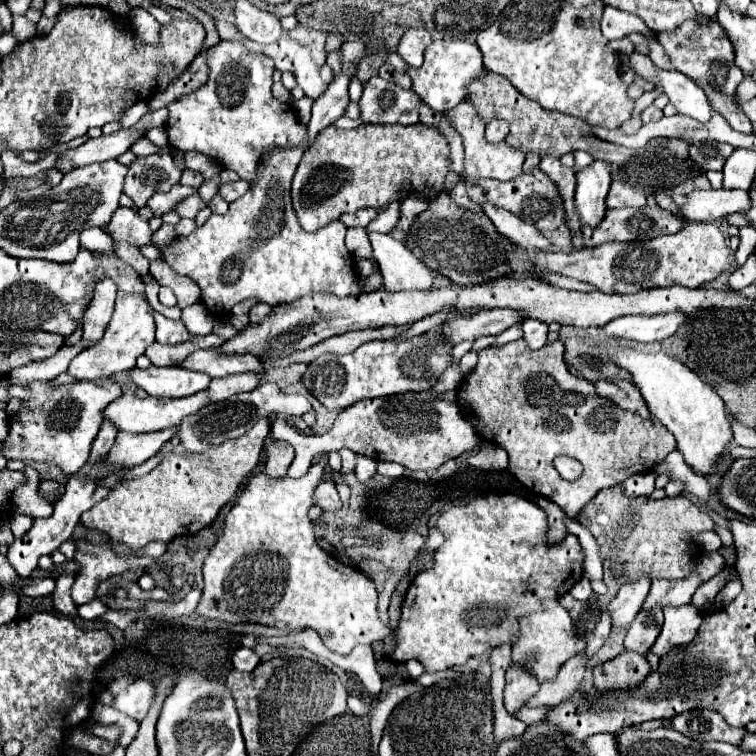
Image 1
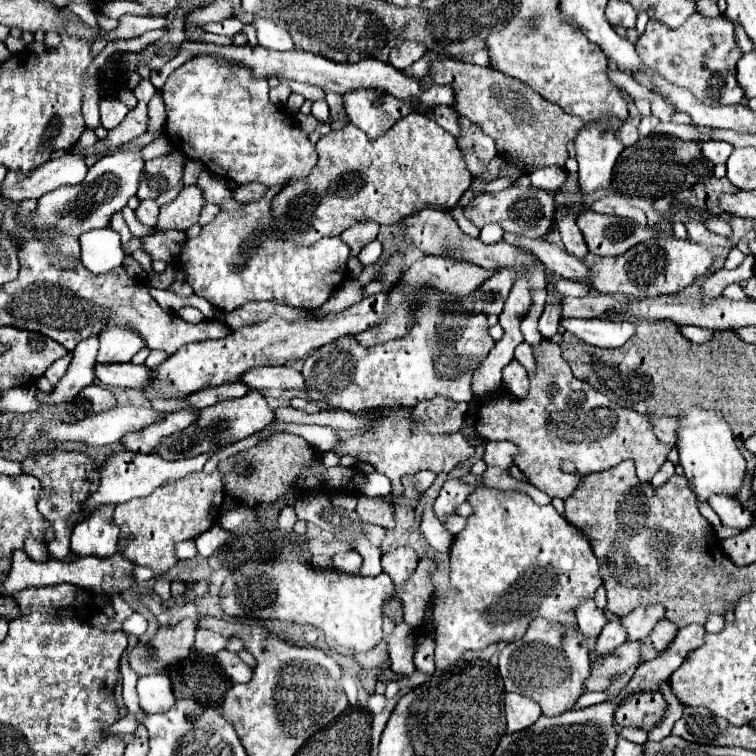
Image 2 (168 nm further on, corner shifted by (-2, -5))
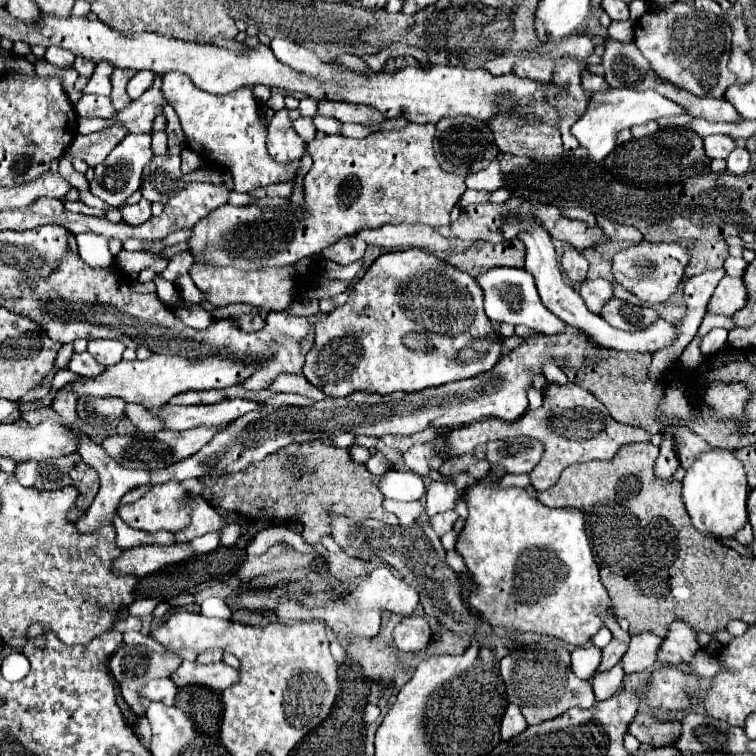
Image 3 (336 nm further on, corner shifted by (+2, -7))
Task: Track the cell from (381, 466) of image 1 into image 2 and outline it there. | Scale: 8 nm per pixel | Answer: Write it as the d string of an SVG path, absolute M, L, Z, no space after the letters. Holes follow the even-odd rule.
M421 470L421 472L417 472L417 474L413 476L413 484L415 484L415 488L417 488L419 492L425 492L425 490L433 484L435 478L437 478L435 472L431 472L431 470Z

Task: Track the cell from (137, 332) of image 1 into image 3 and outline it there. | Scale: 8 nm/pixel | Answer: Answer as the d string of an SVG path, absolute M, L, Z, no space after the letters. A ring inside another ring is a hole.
M89 340L89 348L87 352L105 366L113 366L117 362L121 362L121 354L123 354L125 346L119 340Z

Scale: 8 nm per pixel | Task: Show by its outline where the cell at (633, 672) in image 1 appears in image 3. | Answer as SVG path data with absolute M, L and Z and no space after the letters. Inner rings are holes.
M637 714L629 726L629 734L633 734L643 744L669 746L681 734L681 724L679 720L657 720L653 714Z

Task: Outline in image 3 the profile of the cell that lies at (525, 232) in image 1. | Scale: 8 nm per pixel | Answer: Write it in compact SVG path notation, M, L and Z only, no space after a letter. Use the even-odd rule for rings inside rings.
M597 278L597 280L583 280L579 286L577 286L577 292L581 294L581 298L585 300L587 308L595 314L599 314L599 310L603 308L603 304L613 296L611 294L611 284L603 278Z

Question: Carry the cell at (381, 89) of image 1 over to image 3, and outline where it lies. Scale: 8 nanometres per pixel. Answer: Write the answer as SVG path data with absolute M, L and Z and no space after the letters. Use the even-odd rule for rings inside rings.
M321 100L319 102L319 114L333 116L339 122L355 122L355 124L371 126L373 130L379 130L383 126L383 122L387 120L385 114L375 110L373 106L349 104L349 102L333 102L333 100Z

